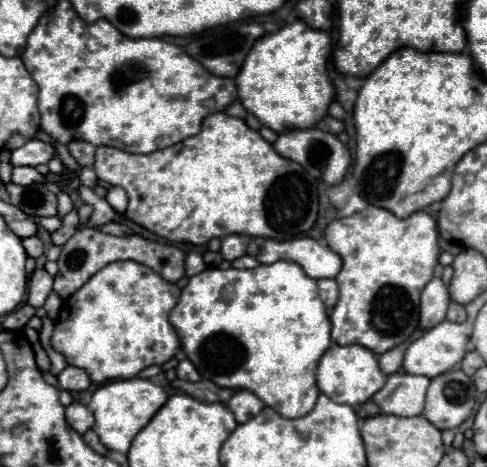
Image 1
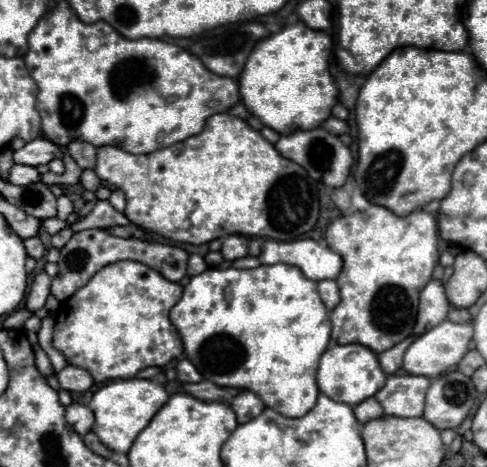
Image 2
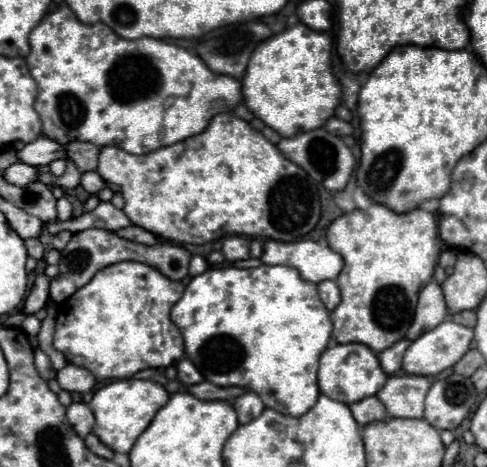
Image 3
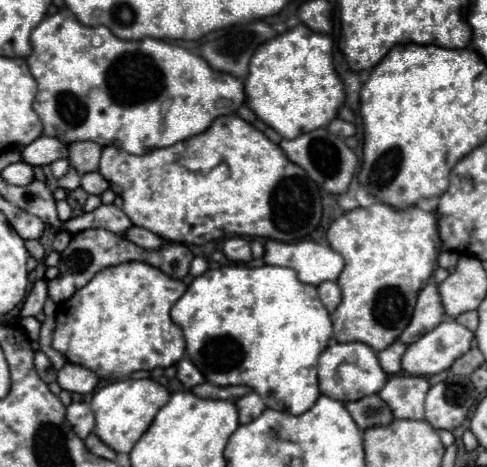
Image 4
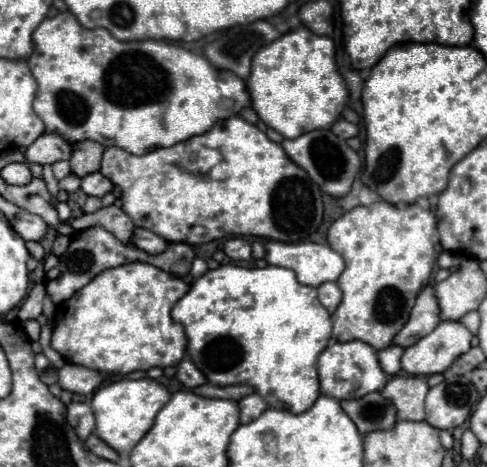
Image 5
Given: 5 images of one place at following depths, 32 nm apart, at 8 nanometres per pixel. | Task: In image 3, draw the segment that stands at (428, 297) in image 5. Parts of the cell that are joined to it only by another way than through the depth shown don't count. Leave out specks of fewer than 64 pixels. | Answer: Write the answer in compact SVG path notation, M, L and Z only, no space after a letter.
M428 282L420 292L416 316L414 316L414 322L412 322L406 338L416 340L424 332L436 328L436 324L444 322L446 318L448 318L448 306L444 302L442 286L438 282Z

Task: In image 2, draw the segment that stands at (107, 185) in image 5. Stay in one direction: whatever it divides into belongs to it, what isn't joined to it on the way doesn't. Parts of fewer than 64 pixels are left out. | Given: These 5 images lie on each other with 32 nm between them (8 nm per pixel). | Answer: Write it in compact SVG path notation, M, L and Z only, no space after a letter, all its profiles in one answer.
M82 170L80 184L82 184L86 190L96 190L96 188L100 186L100 178L96 176L94 170Z

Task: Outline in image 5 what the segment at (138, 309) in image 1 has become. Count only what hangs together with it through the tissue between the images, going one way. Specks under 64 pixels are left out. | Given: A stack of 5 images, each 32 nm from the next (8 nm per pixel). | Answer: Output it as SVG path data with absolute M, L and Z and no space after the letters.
M132 262L122 264L120 268L108 268L108 272L100 272L96 280L86 284L76 298L68 300L66 306L62 304L56 316L56 326L52 332L52 348L58 350L66 362L80 364L86 368L92 368L104 376L116 374L116 376L128 376L136 370L150 370L154 366L168 368L182 360L186 352L186 334L180 324L176 324L170 316L172 304L180 300L188 292L188 284L172 276L156 266L144 264L144 262Z

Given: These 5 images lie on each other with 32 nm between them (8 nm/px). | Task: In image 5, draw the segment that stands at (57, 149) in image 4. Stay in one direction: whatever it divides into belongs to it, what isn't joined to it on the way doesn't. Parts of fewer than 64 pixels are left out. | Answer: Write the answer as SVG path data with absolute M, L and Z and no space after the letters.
M42 134L36 142L26 148L26 160L30 164L54 164L58 160L70 158L70 142L60 134Z

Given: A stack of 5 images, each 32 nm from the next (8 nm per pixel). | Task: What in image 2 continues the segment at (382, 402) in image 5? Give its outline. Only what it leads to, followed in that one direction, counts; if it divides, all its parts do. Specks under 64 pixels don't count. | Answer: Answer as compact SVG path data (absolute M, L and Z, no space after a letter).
M368 398L368 400L364 400L362 404L354 406L354 414L356 414L356 418L358 418L362 424L368 422L368 420L374 420L374 418L384 416L382 406L380 406L374 398Z

